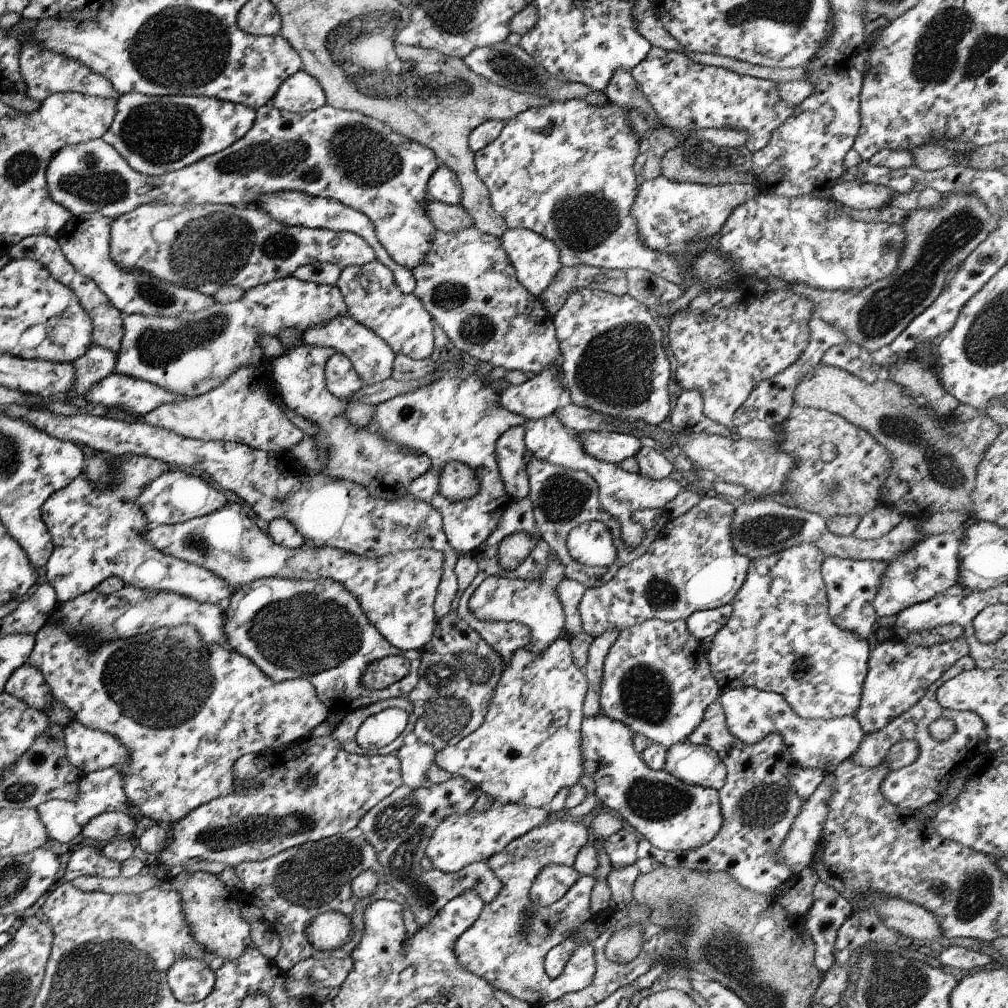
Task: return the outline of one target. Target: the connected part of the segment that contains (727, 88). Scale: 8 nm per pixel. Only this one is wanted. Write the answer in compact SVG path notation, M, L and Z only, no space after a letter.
M653 46L642 62L630 72L639 90L647 98L659 124L668 130L697 132L705 128L743 130L747 140L743 151L750 155L765 147L770 134L795 110L777 96L777 83L739 75L723 68L701 66L679 52L665 52Z

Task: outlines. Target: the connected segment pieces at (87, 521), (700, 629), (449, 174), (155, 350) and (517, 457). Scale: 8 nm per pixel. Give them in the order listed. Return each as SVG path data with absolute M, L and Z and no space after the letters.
M107 456L111 468L115 470L115 484L105 490L95 490L91 482L81 472L71 482L52 493L41 506L41 520L51 536L53 551L45 562L45 578L53 588L58 602L66 602L75 595L93 591L103 579L117 576L125 586L135 586L139 590L159 590L173 592L199 602L199 604L226 603L235 592L213 572L168 556L149 546L143 540L147 528L145 516L135 504L143 484L171 471L165 462L157 462L145 456Z
M725 604L715 609L697 611L685 618L685 626L691 636L697 641L711 640L729 620L732 609L731 604Z
M440 164L427 180L427 198L447 205L457 205L461 198L461 187L455 173Z
M293 275L243 291L243 296L235 302L214 301L211 306L193 314L177 314L173 318L124 315L121 346L113 373L149 382L181 397L193 398L219 386L235 368L259 368L259 362L264 358L257 342L259 336L281 337L289 328L296 328L301 333L346 315L343 298L335 285L303 282Z
M513 427L497 438L493 448L503 488L513 501L526 498L528 494L528 477L523 463L523 454L526 451L523 438L522 428Z

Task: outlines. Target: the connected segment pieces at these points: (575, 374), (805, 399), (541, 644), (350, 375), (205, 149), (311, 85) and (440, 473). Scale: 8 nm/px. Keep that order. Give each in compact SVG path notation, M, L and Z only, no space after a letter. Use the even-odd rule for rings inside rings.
M575 288L575 290L569 292L569 296L563 302L563 306L552 317L552 323L559 346L562 383L564 384L564 389L569 392L570 404L608 415L611 418L641 420L648 425L658 425L667 418L667 414L671 410L669 407L669 394L667 393L667 383L669 382L671 370L661 345L663 338L661 328L654 322L654 317L655 315L650 312L647 305L640 304L628 294L614 295L605 291L589 290L589 288Z
M817 364L811 368L793 390L793 402L799 407L809 407L841 416L846 422L865 430L889 454L889 474L877 494L879 503L900 509L900 514L915 519L925 519L937 512L964 508L973 515L971 490L975 486L975 470L983 454L996 440L1002 427L989 416L973 416L958 422L951 418L949 424L929 416L918 399L908 395L901 385L881 377L872 384L865 383L833 366ZM945 426L947 434L941 432Z
M549 549L545 556L545 570L537 578L513 578L506 575L487 576L473 590L467 602L469 611L477 620L485 622L518 622L529 628L529 642L523 649L531 654L543 654L547 646L559 638L564 626L563 608L557 599L557 584L563 577L563 564Z
M334 353L323 366L325 389L342 401L351 401L355 392L364 385L356 376L349 360L341 354Z
M129 92L116 100L115 115L100 139L135 172L163 175L231 146L253 124L255 109L189 95L148 96Z
M302 70L281 82L269 104L290 113L308 113L326 105L317 80Z
M457 460L445 462L436 473L436 492L449 502L473 498L479 490L477 470Z

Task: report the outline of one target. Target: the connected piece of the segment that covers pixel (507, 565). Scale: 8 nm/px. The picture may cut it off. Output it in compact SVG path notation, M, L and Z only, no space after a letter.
M519 532L503 538L497 549L499 568L514 570L530 553L539 538Z

